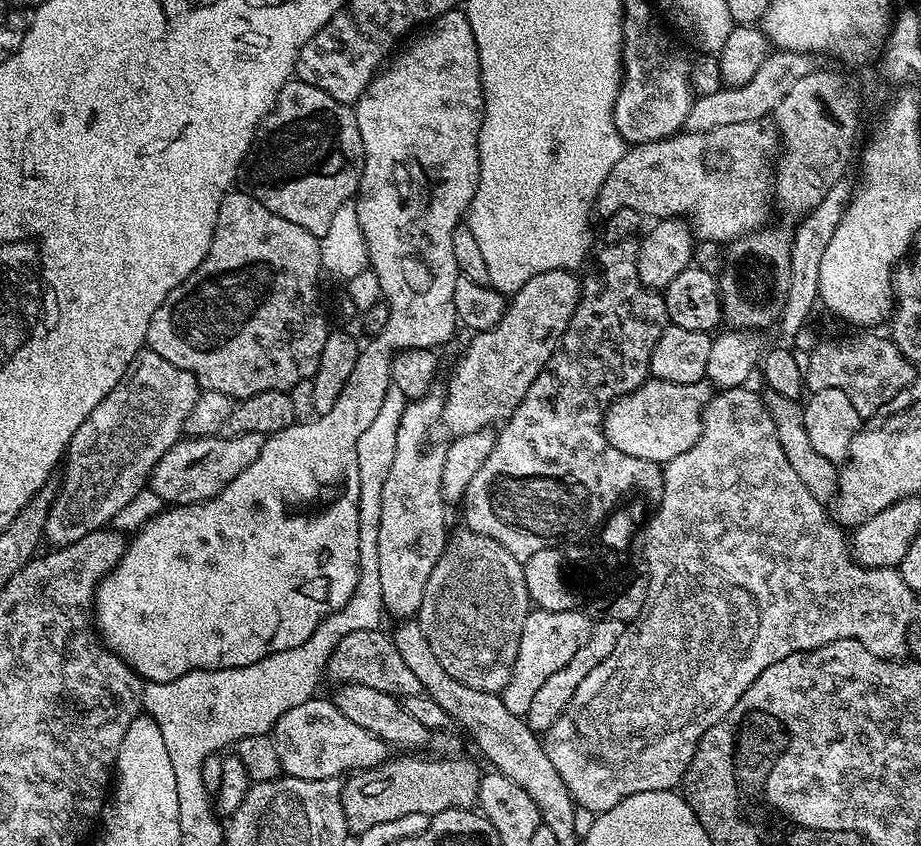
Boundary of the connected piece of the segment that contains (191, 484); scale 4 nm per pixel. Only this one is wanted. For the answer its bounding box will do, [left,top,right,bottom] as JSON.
[150,434,265,506]

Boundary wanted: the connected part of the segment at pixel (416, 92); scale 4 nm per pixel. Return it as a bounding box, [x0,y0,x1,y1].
[354,10,484,388]

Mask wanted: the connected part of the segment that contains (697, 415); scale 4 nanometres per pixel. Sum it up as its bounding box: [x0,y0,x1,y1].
[604,378,714,466]

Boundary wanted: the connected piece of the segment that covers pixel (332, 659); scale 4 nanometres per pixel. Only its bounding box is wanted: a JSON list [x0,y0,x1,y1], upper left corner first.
[326,628,422,698]

